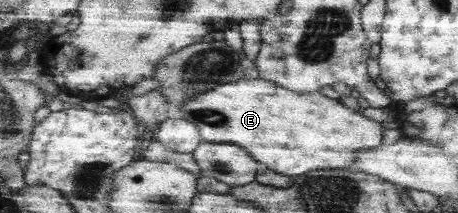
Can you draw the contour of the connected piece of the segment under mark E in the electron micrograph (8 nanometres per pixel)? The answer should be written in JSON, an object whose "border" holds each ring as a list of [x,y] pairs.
{"border":[[[239,76],[234,82],[189,100],[179,118],[199,126],[202,143],[238,144],[258,162],[284,176],[302,176],[312,170],[348,170],[356,156],[366,148],[378,148],[384,138],[384,126],[348,108],[340,99],[324,94],[298,94],[268,79]]]}

